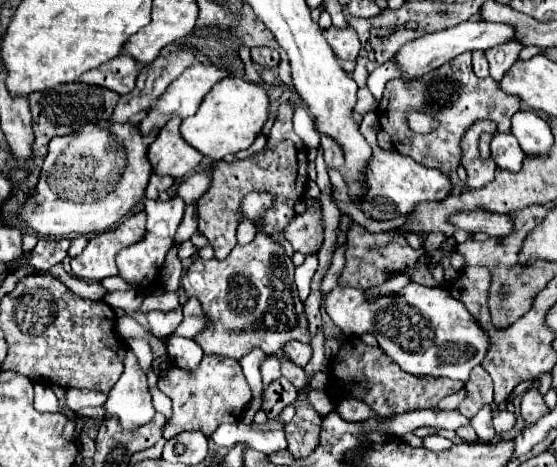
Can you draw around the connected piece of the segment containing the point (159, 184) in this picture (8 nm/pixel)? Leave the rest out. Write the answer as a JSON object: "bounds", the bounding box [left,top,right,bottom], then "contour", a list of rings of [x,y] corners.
{"bounds":[146,175,174,199],"contour":[[[152,175],[150,177],[150,183],[148,183],[148,189],[146,189],[146,197],[148,199],[158,199],[158,193],[160,191],[168,191],[170,187],[174,185],[174,179],[170,175]]]}

